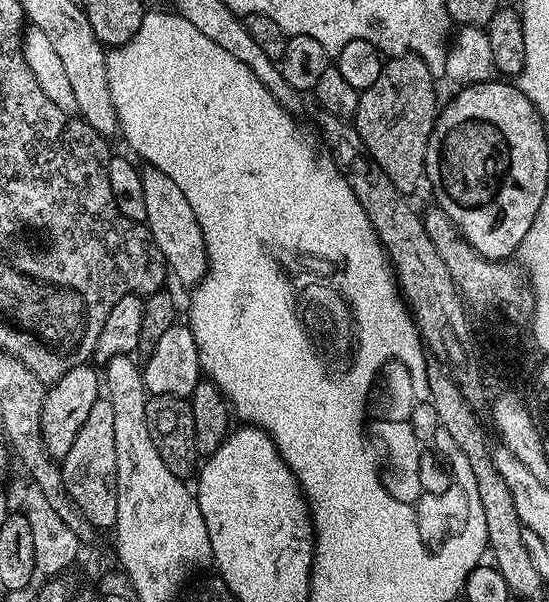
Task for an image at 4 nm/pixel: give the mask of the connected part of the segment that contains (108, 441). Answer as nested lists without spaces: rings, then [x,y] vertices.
[[[99,398],[92,406],[87,421],[80,428],[72,450],[61,460],[64,486],[72,502],[82,511],[84,518],[94,525],[95,529],[113,529],[118,509],[118,483],[116,482],[116,430],[112,418],[112,406],[109,399]]]

